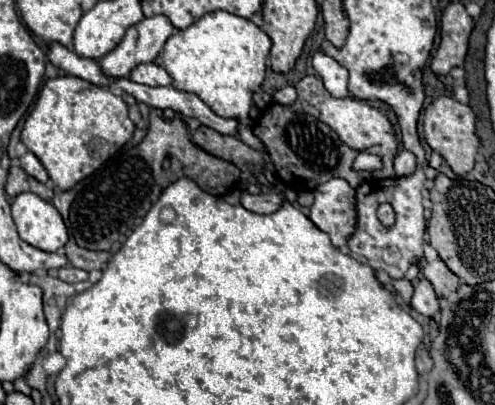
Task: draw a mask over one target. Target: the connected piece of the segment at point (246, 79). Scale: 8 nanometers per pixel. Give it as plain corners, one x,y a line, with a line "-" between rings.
219,10
205,14
189,28
177,30
173,36
169,36
155,63
171,74
177,90
197,94
215,114
223,118
237,118
239,138
269,158
263,142
251,132
249,118
253,104
251,96
265,79
265,58
269,56
269,48
271,38
259,26
247,18

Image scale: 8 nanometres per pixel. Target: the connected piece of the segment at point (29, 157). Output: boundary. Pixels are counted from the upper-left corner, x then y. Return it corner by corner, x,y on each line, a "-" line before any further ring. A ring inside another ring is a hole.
27,152
25,156
21,156
19,158
19,166
27,172
27,174
31,174
33,178
37,178
39,182
47,182
49,180
49,174
47,174
47,170
43,168
43,164
37,160
37,156
35,154
31,154
31,152

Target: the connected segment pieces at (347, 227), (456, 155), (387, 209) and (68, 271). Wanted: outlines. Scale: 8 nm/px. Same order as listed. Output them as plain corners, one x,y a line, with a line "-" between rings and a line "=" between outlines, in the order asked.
331,178
315,190
315,202
309,218
331,236
337,248
343,248
355,232
355,190
343,178
=
439,96
437,100
433,100
425,108
423,130
425,130
427,144
447,160
447,164
451,166
451,170
457,176
473,170
475,154
477,154
477,148
479,148
479,138
475,134
475,114
467,104
461,104
455,98
449,98
449,96
=
381,204
379,210
377,210
377,218
381,220
383,226
387,226
387,228
393,226
393,222
395,222
395,212
393,212
391,204
=
63,266
63,268
59,268
59,278
69,284
75,284
75,282
87,280
87,272
81,268
75,268
75,266

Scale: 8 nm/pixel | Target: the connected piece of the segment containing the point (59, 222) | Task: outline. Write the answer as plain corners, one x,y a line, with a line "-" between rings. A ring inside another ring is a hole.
19,194
11,204
11,214
21,240
27,244
45,252
57,252
67,244
67,228
61,214
37,194

